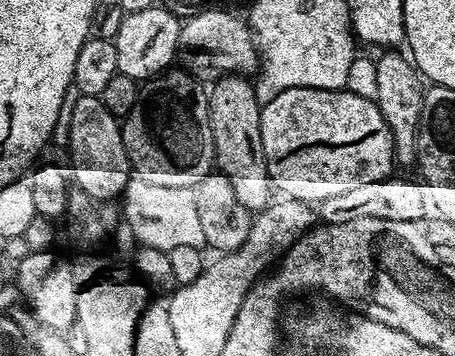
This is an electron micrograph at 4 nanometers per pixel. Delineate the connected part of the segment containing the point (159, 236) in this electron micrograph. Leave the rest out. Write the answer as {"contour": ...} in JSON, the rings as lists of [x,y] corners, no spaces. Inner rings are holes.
{"contour":[[[139,178],[129,179],[122,193],[124,200],[123,223],[128,224],[136,236],[136,244],[162,250],[168,253],[174,246],[194,246],[203,249],[206,245],[206,234],[202,234],[202,225],[198,219],[198,202],[193,189],[179,188],[178,186],[154,186],[154,182],[146,182]]]}

